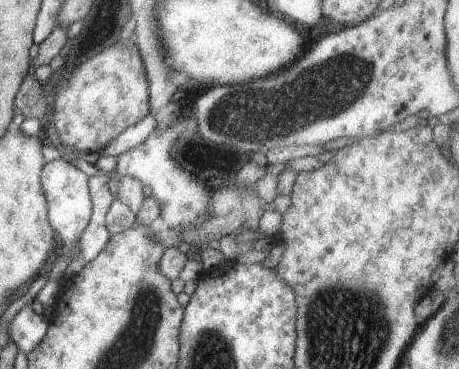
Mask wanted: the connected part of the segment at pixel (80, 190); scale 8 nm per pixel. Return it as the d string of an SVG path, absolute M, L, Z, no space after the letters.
M60 159L46 163L40 174L40 183L48 202L48 221L63 245L62 264L72 259L80 238L84 235L92 215L92 200L88 189L88 176L71 162Z

